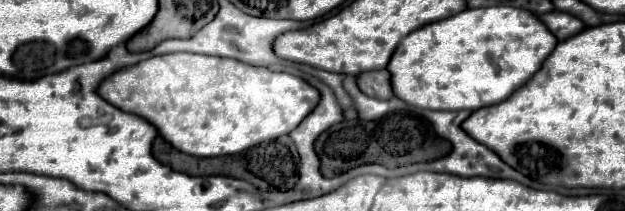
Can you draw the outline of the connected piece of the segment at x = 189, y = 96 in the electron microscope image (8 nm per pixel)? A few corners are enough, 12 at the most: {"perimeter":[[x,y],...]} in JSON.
{"perimeter":[[195,53],[99,93],[195,157],[289,135],[301,77]]}

